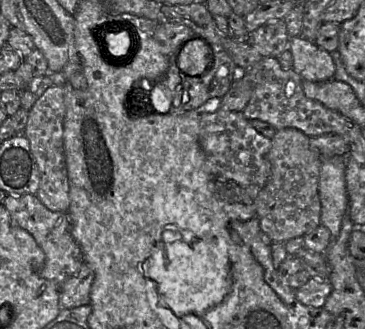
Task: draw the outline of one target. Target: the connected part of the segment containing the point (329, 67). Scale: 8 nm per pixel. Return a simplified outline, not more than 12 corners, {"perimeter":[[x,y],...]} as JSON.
{"perimeter":[[300,36],[290,38],[293,70],[310,82],[334,78],[331,54]]}

